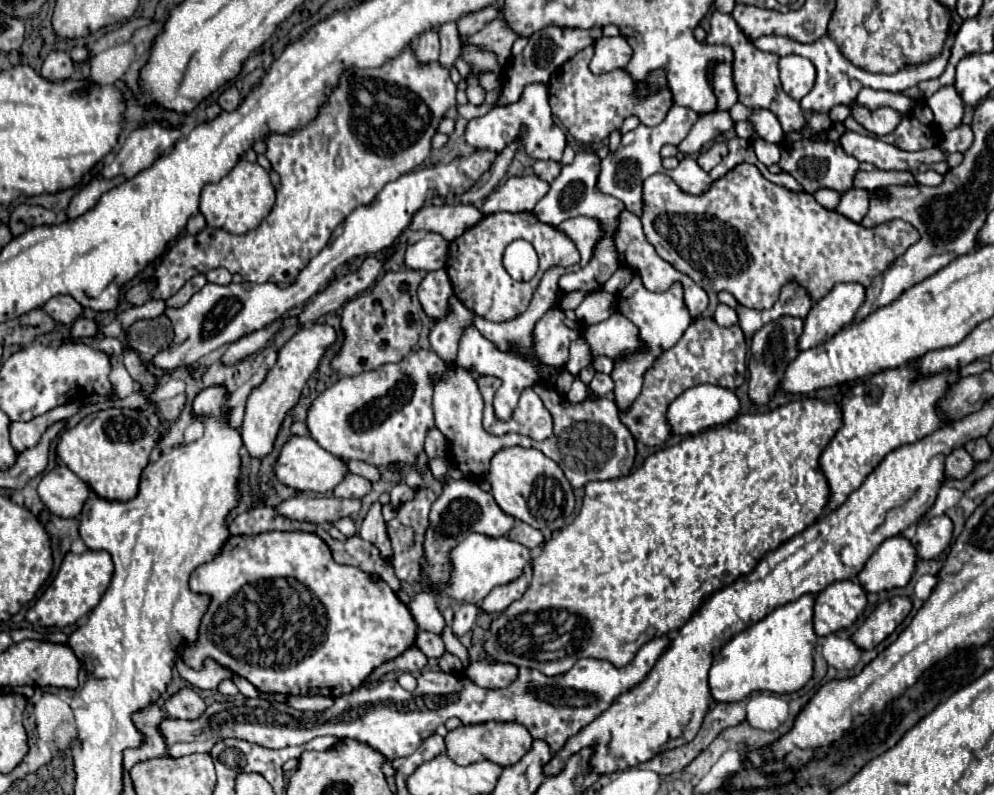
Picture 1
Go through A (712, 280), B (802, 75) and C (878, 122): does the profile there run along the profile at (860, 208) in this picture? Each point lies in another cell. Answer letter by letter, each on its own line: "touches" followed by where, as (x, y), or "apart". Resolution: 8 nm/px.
A: touches (846, 217)
B: apart
C: apart

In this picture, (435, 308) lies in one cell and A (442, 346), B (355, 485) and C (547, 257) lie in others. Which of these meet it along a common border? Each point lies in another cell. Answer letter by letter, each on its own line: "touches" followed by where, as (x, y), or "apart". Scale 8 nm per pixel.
A: touches (447, 310)
B: apart
C: touches (450, 280)

